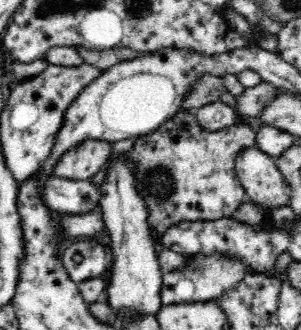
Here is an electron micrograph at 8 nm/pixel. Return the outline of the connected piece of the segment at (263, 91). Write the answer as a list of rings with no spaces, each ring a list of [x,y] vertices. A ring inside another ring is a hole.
[[[261,81],[246,90],[237,97],[238,106],[236,111],[247,117],[260,117],[266,105],[276,100],[282,94],[282,90],[275,87],[272,83]]]

